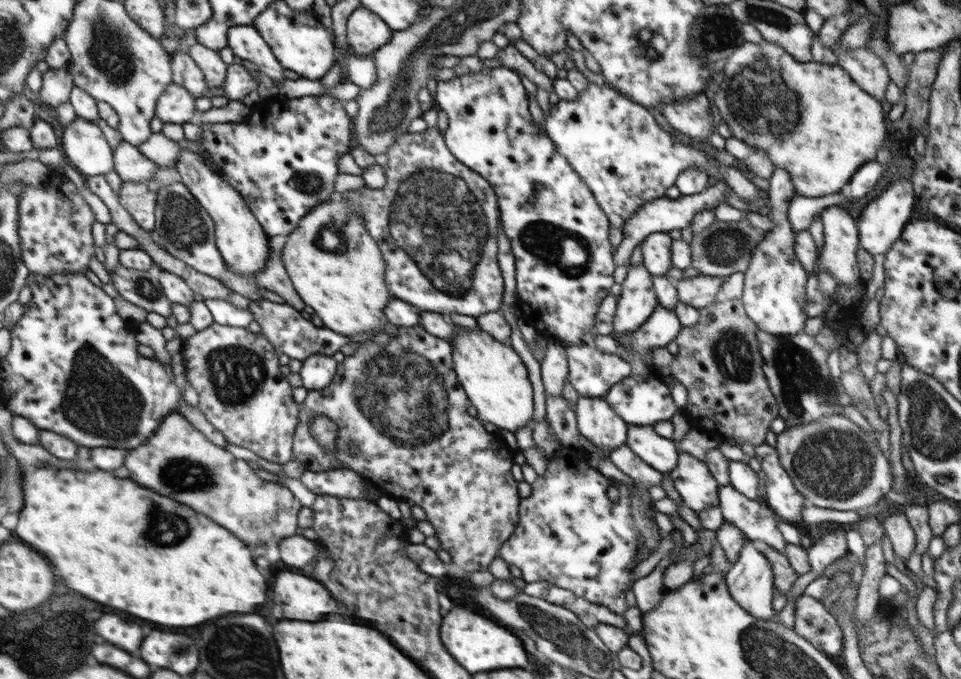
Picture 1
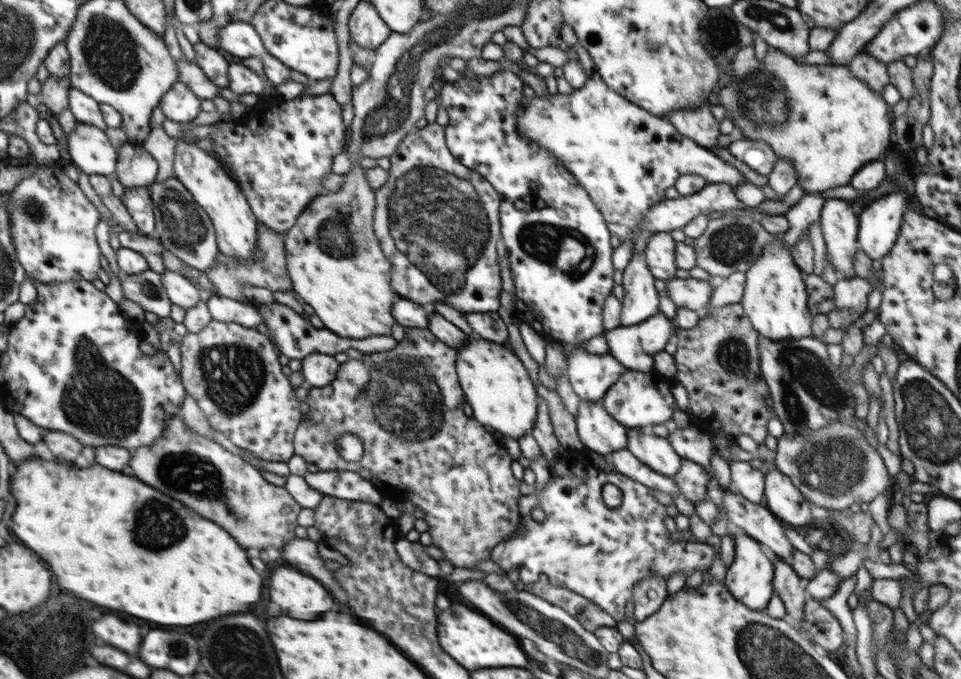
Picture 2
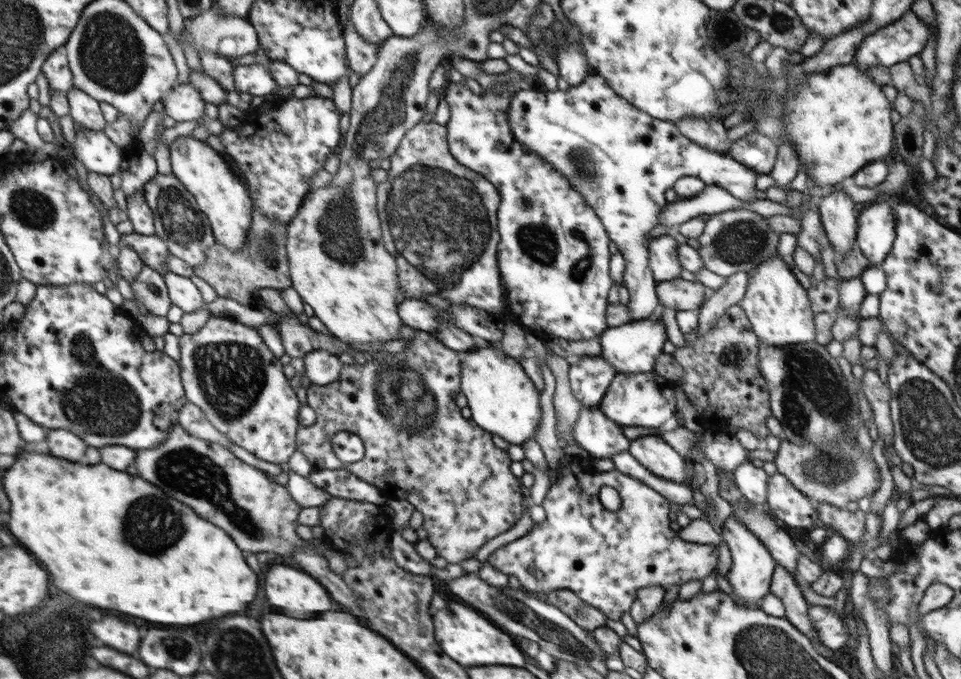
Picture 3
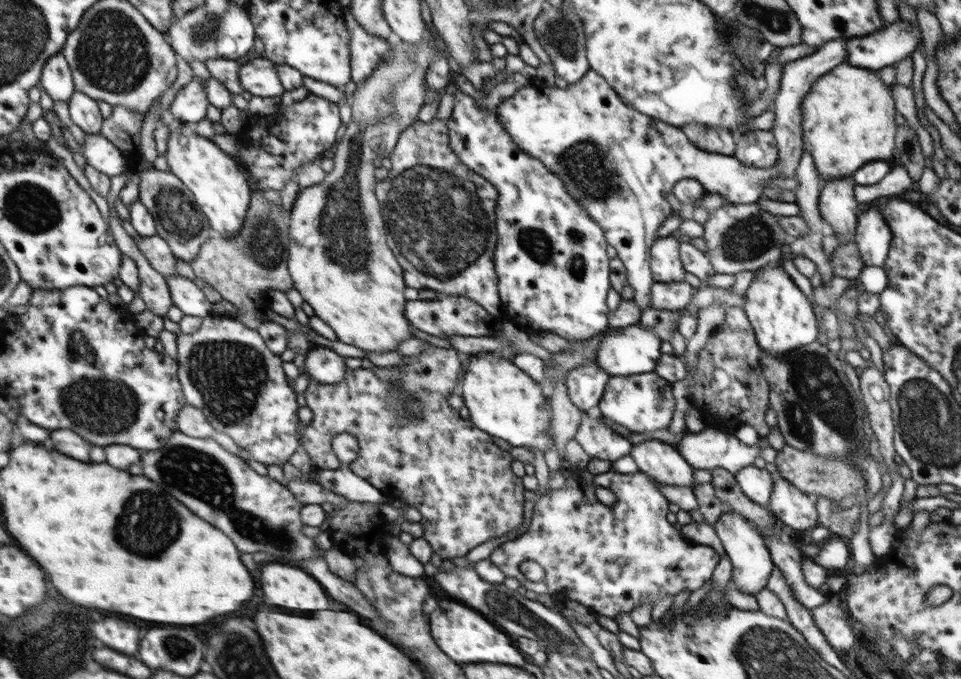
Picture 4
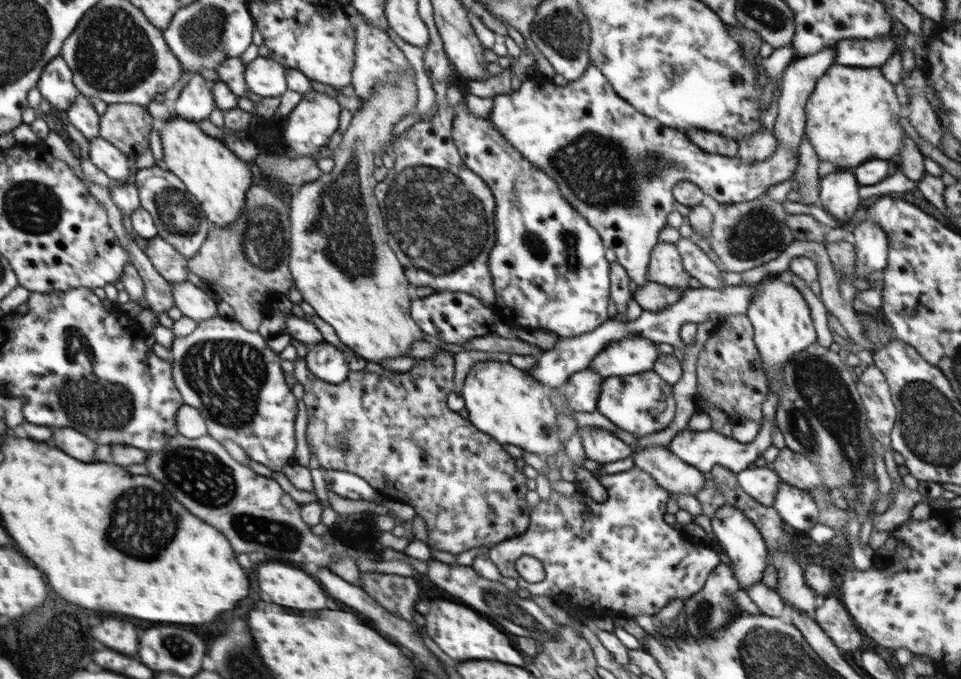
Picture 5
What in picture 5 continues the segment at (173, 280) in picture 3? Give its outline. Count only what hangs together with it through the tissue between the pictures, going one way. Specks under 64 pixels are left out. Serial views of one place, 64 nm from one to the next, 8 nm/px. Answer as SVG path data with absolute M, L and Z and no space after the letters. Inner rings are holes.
M190 281L171 283L171 291L175 306L183 316L190 317L197 323L217 316L217 302Z

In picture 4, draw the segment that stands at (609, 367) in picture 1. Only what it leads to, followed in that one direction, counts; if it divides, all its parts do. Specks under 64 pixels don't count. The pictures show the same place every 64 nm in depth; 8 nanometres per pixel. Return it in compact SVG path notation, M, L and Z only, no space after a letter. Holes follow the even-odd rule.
M594 361L578 366L565 380L570 402L583 413L592 415L600 413L600 399L604 395L606 383L611 378L608 372L596 365L598 362Z

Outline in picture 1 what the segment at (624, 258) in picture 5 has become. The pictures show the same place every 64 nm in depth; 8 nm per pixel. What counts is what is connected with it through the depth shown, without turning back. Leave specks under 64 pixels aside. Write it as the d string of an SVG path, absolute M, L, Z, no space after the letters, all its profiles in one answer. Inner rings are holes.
M589 83L584 92L578 92L574 101L560 100L551 106L550 115L544 115L544 125L533 120L536 130L546 134L550 142L556 145L558 152L568 164L583 178L586 186L596 197L596 202L607 214L610 226L622 228L623 224L643 204L664 197L665 190L675 185L678 175L687 168L706 171L710 177L721 177L719 163L709 163L704 151L696 150L682 142L670 132L663 130L648 108L623 97L620 93L606 87ZM632 264L617 297L613 327L616 335L638 331L659 305L652 285L652 275L643 264Z

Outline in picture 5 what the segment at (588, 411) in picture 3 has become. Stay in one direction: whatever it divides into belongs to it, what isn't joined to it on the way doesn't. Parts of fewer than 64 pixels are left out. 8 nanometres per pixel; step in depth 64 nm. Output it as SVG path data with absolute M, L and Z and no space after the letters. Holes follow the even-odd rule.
M584 426L579 429L579 434L581 434L581 443L587 458L602 465L634 454L631 445L624 443L606 429Z

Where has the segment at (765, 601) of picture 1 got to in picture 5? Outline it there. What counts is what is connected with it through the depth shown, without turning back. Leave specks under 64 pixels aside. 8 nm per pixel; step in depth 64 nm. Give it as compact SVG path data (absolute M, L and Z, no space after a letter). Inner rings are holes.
M730 504L718 509L715 516L711 518L712 532L716 535L723 551L732 562L732 570L740 588L750 588L753 584L761 582L764 571L769 565L770 552L767 544L755 527L755 524L744 516L744 513Z

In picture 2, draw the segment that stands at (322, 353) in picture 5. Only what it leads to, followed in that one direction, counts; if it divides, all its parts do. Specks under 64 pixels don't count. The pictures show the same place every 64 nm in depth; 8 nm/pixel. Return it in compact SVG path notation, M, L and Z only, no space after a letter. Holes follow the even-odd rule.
M318 352L310 354L302 360L301 372L305 380L304 385L308 389L328 386L332 379L336 378L340 367L341 364L336 362L334 356Z

